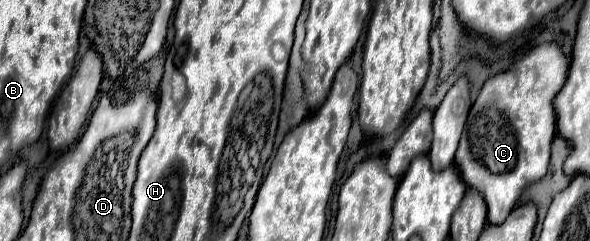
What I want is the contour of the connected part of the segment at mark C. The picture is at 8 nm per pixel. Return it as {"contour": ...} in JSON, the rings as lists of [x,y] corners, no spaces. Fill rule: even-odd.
{"contour":[[[544,42],[510,70],[488,78],[470,110],[454,164],[462,180],[482,192],[490,224],[502,224],[522,190],[548,172],[550,144],[556,134],[552,100],[566,82],[568,66],[570,62],[560,46],[556,42]]]}

